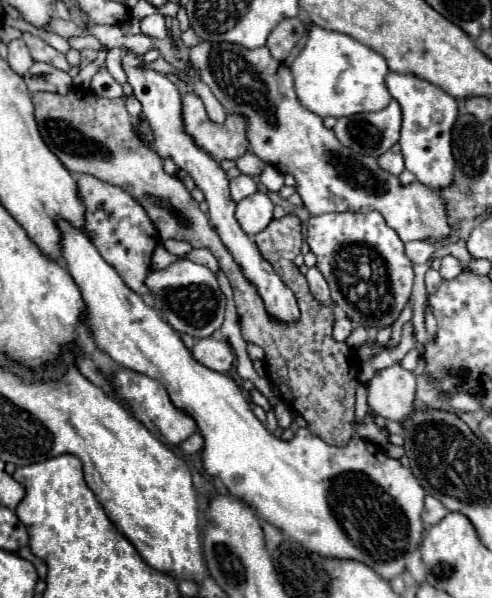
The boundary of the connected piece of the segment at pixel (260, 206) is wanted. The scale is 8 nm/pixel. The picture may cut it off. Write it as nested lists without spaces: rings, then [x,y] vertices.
[[[256,191],[254,195],[236,203],[236,221],[248,235],[256,235],[272,221],[272,201],[266,193]]]

